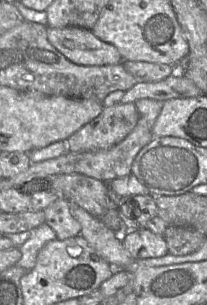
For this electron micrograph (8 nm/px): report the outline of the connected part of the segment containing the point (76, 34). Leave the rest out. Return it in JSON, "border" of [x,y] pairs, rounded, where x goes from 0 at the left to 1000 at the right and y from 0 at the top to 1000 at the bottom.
{"border":[[[386,89],[237,92],[237,138],[333,200],[401,216],[502,216],[589,207],[565,157]]]}

